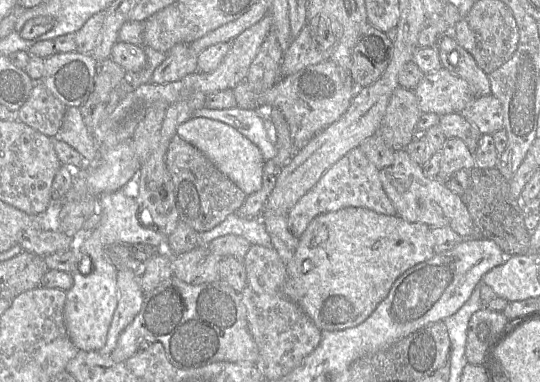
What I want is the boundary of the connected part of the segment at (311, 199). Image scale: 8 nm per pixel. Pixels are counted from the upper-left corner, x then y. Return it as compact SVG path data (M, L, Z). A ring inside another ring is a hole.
M359 147L353 148L337 160L307 191L286 215L287 225L298 240L313 218L347 207L362 207L379 214L394 215L395 207L383 190L379 170Z

